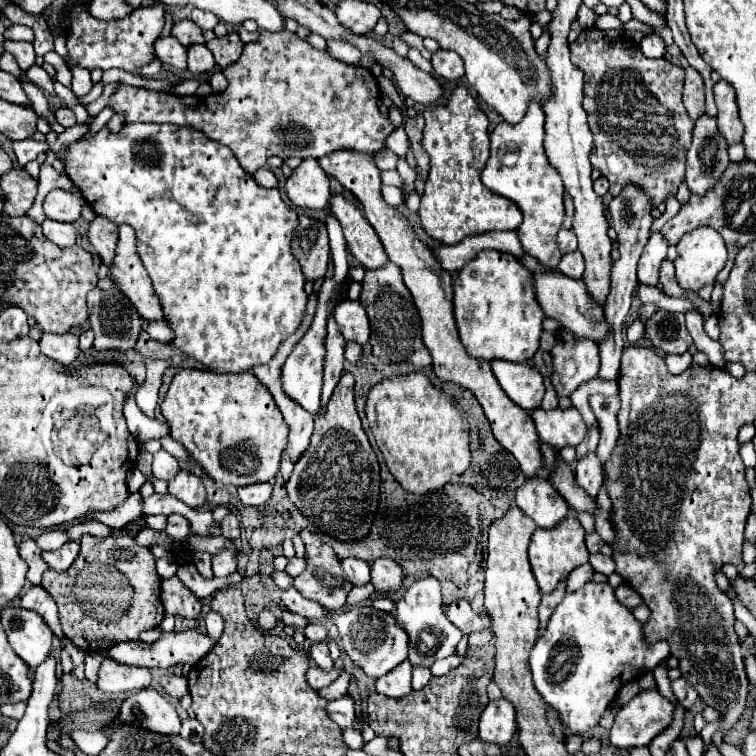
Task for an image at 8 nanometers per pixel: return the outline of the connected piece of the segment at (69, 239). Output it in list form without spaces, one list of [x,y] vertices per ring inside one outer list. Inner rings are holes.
[[[45,219],[41,227],[43,227],[43,235],[59,247],[73,247],[77,241],[75,227],[71,223],[59,223],[59,221]]]

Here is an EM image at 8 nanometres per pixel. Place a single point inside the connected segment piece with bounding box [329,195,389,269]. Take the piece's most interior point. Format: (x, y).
(364, 243)

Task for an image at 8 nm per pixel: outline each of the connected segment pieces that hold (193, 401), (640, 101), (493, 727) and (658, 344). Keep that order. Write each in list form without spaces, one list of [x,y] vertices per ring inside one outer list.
[[[181,369],[171,381],[161,413],[171,427],[171,437],[187,447],[211,479],[243,487],[269,481],[279,473],[289,427],[267,387],[259,385],[251,371],[215,373]]]
[[[599,29],[583,31],[577,41],[571,43],[573,63],[585,73],[585,99],[583,109],[589,117],[589,127],[593,131],[593,151],[591,165],[599,169],[611,183],[611,195],[619,195],[621,187],[631,181],[643,185],[651,193],[655,205],[675,193],[685,179],[685,153],[691,145],[693,121],[681,103],[681,89],[685,81],[685,71],[667,59],[649,59],[641,53],[639,45],[629,39],[619,39],[615,45],[607,45]]]
[[[507,699],[491,701],[479,719],[479,737],[489,743],[505,745],[517,731],[515,707]]]
[[[659,309],[653,317],[645,321],[645,329],[647,339],[653,343],[653,347],[667,355],[685,353],[693,343],[685,327],[683,313],[667,313]]]

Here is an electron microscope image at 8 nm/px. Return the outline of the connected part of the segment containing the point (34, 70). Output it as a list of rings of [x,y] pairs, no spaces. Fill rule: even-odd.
[[[33,65],[33,67],[27,71],[27,79],[29,79],[33,85],[37,85],[39,89],[43,89],[43,91],[54,100],[58,108],[62,107],[61,100],[53,89],[53,81],[51,81],[51,77],[47,75],[47,71],[45,71],[41,65]]]

